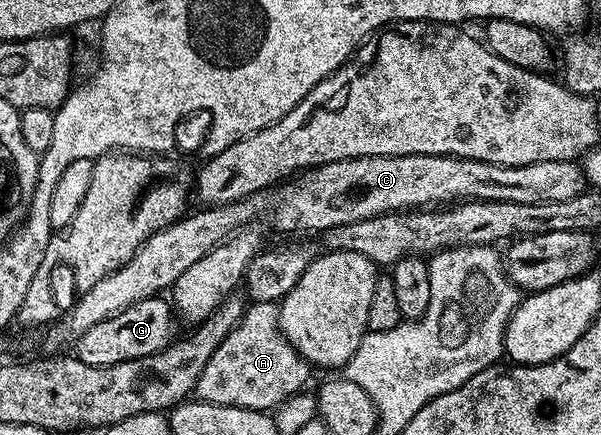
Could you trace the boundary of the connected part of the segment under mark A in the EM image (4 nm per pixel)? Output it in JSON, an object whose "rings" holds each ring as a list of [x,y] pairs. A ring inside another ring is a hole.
{"rings":[[[254,302],[247,307],[245,315],[232,330],[232,334],[228,334],[228,338],[224,338],[224,342],[216,346],[216,354],[208,358],[208,366],[204,366],[204,374],[200,374],[193,395],[209,404],[240,406],[264,412],[274,410],[277,404],[282,404],[289,396],[296,395],[309,382],[310,372],[312,373],[312,365],[294,349],[294,345],[282,333],[279,305],[275,302]]]}

